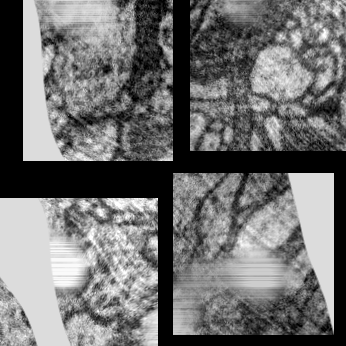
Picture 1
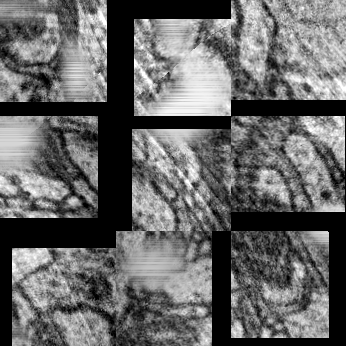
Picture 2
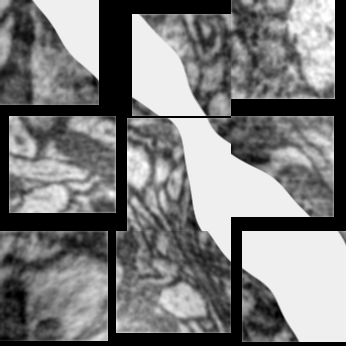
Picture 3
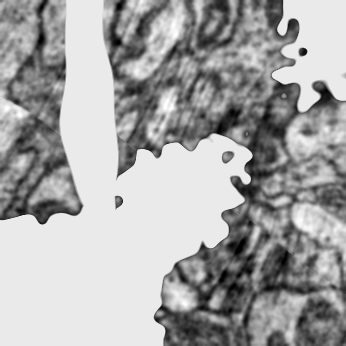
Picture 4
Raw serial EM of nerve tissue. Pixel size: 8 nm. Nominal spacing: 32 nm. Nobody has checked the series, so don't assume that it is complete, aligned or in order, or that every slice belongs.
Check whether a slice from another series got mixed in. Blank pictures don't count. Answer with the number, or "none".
none

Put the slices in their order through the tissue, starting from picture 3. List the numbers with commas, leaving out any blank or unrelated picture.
3, 4, 2, 1

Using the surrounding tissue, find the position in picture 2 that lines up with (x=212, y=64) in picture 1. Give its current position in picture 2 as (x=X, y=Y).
(x=270, y=260)

